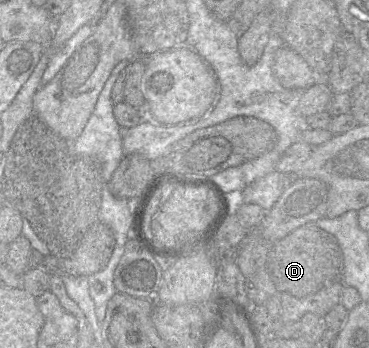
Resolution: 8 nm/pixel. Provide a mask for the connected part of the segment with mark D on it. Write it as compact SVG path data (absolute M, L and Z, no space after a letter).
M307 223L272 244L265 269L277 293L289 293L302 298L316 293L335 280L341 280L343 254L335 236L314 223Z

